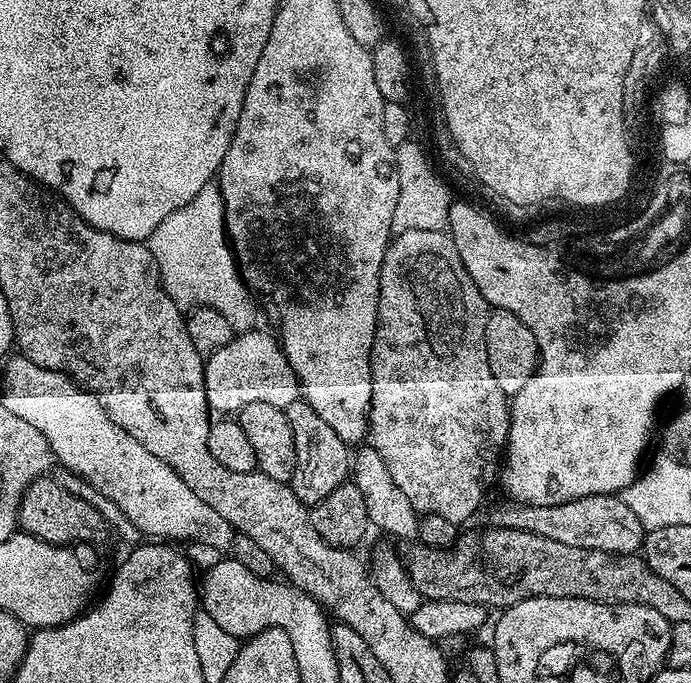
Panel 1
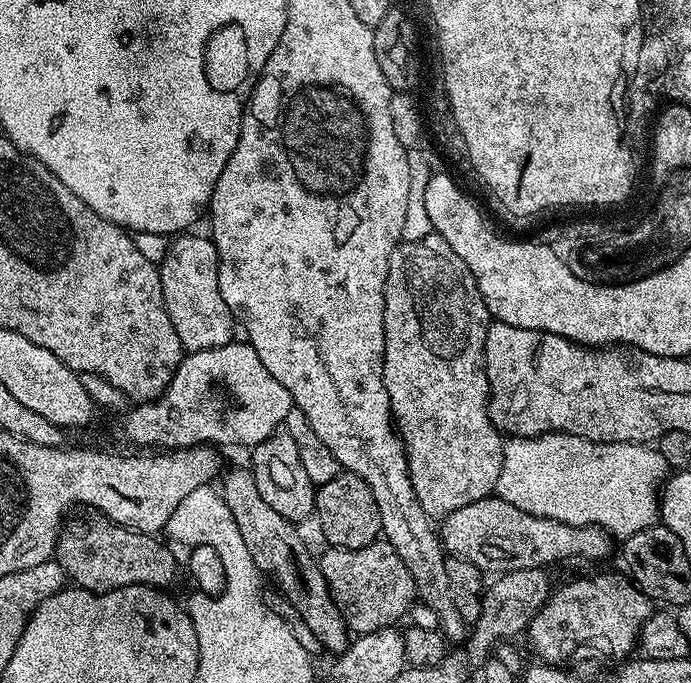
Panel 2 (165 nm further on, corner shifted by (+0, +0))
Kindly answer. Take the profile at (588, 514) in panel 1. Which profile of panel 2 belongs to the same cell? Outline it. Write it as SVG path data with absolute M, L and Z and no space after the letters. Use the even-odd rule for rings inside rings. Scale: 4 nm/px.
M494 494L454 510L441 521L438 531L447 555L472 563L486 574L547 569L559 560L604 560L614 544L605 528L571 528L557 520L538 518Z

